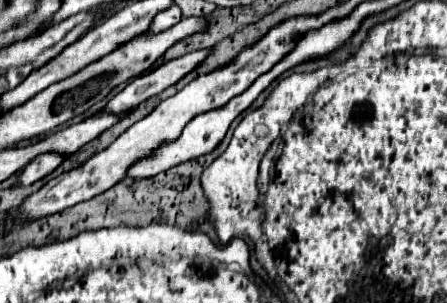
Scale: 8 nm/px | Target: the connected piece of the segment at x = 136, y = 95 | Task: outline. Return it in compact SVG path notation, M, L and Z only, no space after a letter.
M200 49L194 53L188 53L184 57L178 57L174 61L168 61L146 75L140 75L138 79L130 81L104 109L106 111L128 111L138 107L142 101L162 93L170 85L178 83L184 75L194 71L198 65L204 63L204 59L210 55L210 49Z

